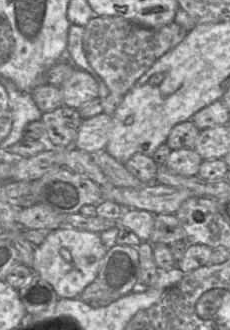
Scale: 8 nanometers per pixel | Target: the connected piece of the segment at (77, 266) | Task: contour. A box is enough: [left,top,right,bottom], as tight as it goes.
[32,228,106,299]

